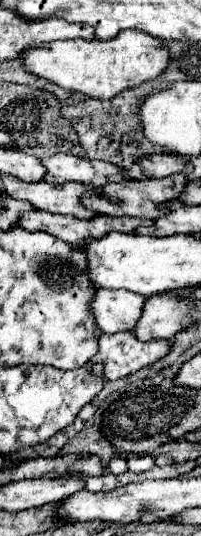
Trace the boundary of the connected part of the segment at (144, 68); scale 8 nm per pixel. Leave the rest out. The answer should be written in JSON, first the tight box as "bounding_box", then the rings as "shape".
{"bounding_box":[22,30,170,100],"shape":[[[122,30],[112,40],[58,40],[52,48],[30,48],[22,56],[28,72],[46,78],[70,92],[82,92],[90,98],[110,100],[124,88],[136,88],[138,84],[158,78],[170,64],[170,50],[166,44],[146,32]]]}

